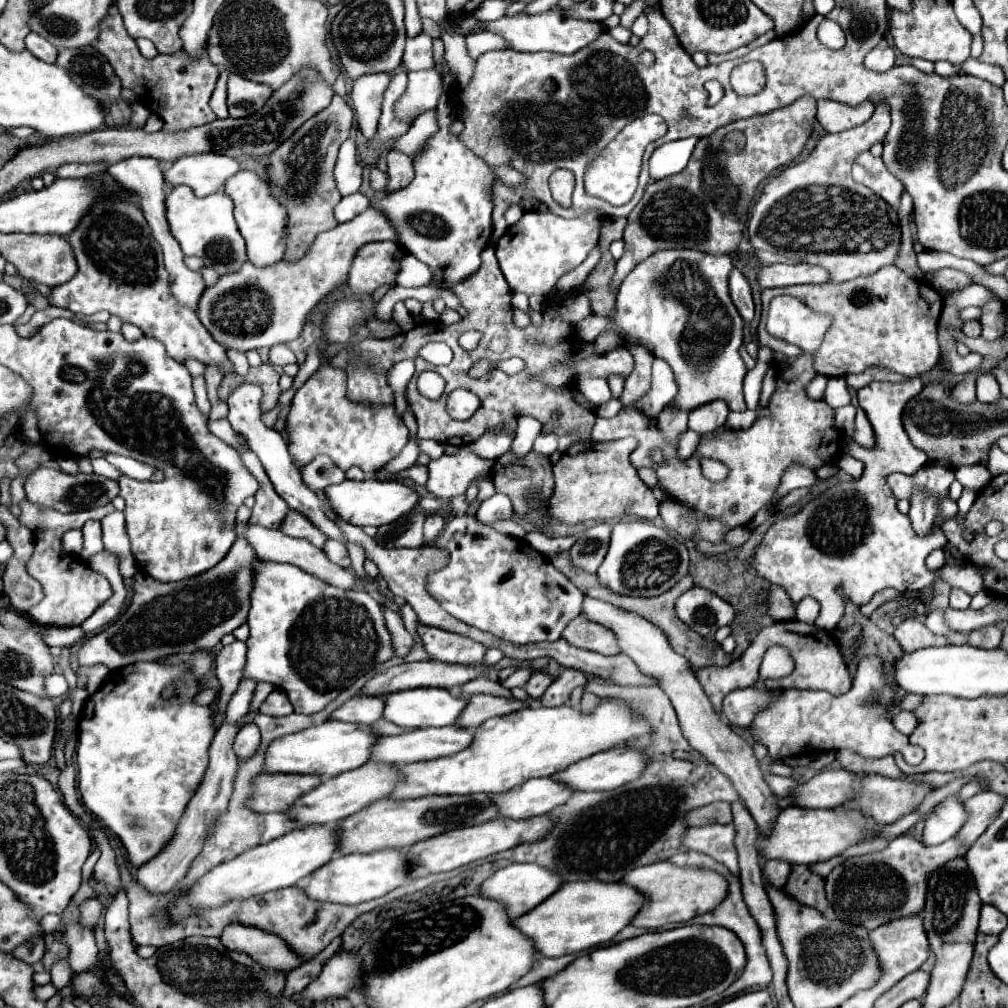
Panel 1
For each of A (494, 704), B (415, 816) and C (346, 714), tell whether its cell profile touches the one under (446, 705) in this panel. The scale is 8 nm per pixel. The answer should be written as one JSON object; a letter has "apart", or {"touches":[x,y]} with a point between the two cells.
{"A":{"touches":[461,712]},"B":"apart","C":{"touches":[384,705]}}

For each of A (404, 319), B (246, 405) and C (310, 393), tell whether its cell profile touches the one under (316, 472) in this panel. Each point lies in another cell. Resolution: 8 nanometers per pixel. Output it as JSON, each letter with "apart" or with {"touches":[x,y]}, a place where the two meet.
{"A":"apart","B":{"touches":[305,482]},"C":{"touches":[329,457]}}

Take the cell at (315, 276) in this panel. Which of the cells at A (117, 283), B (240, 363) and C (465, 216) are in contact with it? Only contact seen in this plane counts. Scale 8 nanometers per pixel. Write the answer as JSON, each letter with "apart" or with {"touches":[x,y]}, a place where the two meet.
{"A":{"touches":[210,333]},"B":{"touches":[236,350]},"C":{"touches":[388,220]}}

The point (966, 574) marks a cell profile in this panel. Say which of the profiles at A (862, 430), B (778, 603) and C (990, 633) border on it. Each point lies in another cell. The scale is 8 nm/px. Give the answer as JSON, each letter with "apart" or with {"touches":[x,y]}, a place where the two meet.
{"A":{"touches":[871,427]},"B":{"touches":[785,592]},"C":"apart"}

